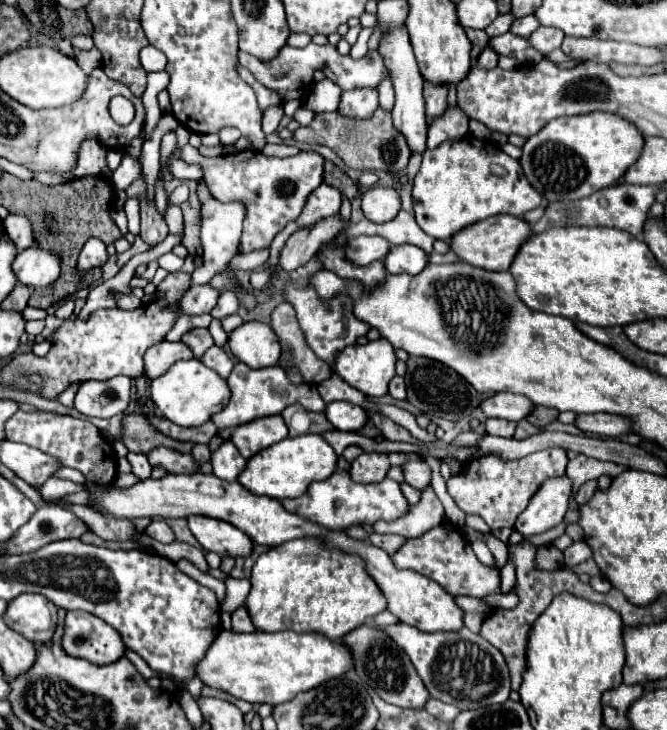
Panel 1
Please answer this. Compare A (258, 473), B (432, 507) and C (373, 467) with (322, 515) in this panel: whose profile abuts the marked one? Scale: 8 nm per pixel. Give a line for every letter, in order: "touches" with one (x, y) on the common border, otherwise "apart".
A: touches (309, 485)
B: touches (392, 520)
C: touches (364, 482)

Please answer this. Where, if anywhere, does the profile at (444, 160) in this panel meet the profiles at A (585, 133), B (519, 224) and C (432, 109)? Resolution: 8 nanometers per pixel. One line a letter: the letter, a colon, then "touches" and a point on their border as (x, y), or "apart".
A: touches (529, 182)
B: touches (485, 219)
C: apart

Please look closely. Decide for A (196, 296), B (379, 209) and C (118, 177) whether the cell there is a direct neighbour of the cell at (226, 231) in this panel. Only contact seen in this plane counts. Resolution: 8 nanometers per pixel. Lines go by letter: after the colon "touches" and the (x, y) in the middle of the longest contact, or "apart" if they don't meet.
A: touches (198, 284)
B: apart
C: apart

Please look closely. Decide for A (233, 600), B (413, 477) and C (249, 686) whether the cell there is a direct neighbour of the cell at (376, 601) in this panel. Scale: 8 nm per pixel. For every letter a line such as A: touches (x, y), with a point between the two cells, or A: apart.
A: touches (249, 592)
B: apart
C: touches (299, 632)

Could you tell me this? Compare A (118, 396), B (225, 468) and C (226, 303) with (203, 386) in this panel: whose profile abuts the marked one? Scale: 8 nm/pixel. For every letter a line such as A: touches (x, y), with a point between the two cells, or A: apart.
A: apart
B: apart
C: apart

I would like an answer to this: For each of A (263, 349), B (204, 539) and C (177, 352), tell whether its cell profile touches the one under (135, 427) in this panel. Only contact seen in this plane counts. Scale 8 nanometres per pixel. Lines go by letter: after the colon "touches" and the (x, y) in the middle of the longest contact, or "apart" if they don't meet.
A: apart
B: apart
C: apart

